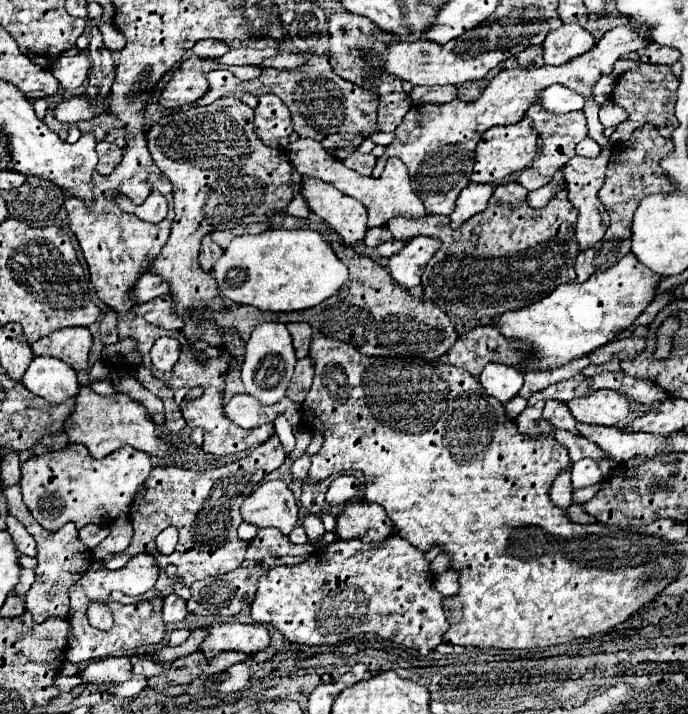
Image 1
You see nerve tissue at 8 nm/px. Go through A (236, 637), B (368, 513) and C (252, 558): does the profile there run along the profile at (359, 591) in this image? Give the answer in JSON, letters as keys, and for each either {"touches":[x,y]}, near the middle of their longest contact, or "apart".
{"A":{"touches":[264,625]},"B":{"touches":[356,539]},"C":{"touches":[275,567]}}

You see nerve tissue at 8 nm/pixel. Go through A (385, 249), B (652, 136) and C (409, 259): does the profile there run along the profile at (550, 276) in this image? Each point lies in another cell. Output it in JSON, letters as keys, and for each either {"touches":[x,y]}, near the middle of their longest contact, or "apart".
{"A":{"touches":[400,239]},"B":{"touches":[574,266]},"C":{"touches":[432,256]}}

